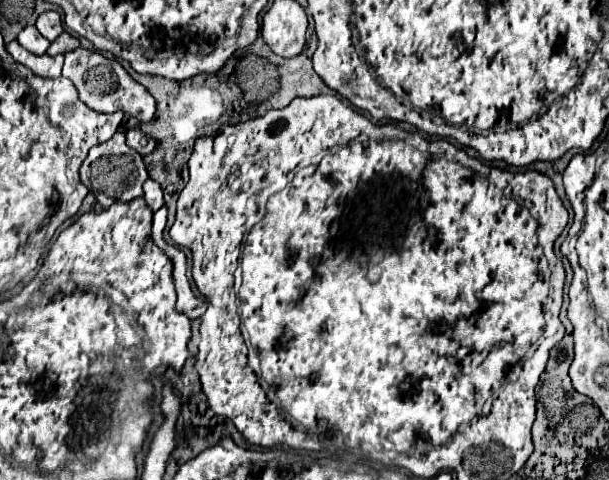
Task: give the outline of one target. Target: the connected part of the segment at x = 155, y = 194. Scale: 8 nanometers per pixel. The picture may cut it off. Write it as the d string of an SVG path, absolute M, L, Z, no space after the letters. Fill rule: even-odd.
M147 179L145 185L143 185L143 189L145 189L145 201L147 201L147 205L153 211L157 211L165 203L163 201L163 189L161 189L161 185L157 181L153 181L153 179Z

